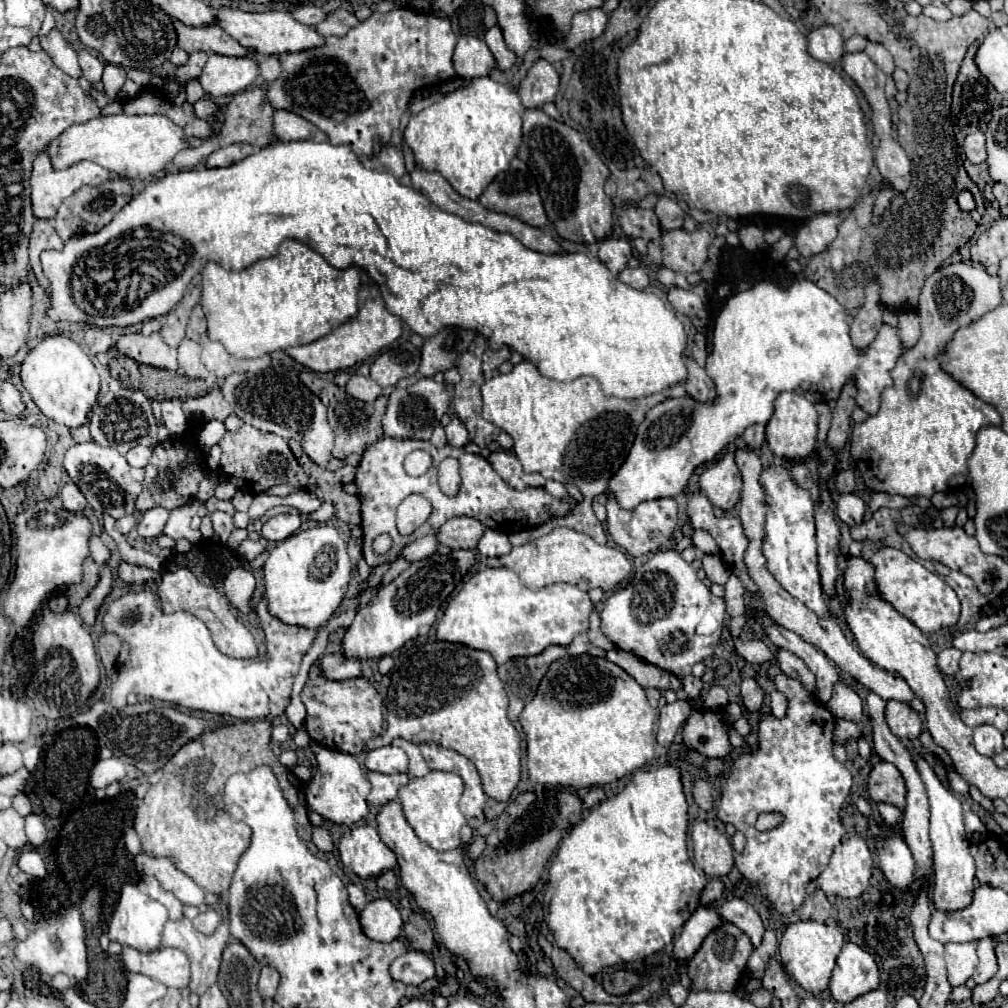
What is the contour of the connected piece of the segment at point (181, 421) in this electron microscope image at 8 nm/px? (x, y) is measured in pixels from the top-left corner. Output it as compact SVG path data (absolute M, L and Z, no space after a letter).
M171 399L171 401L163 401L161 407L163 407L163 425L169 429L171 437L181 437L185 431L187 431L187 425L189 425L189 419L187 415L183 413L181 409L181 401L179 399Z

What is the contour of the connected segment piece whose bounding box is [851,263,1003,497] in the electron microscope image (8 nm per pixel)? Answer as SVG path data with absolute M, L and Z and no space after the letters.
M951 263L939 267L931 277L927 277L917 307L923 331L921 339L915 347L899 357L895 369L891 371L895 383L883 391L879 413L853 427L851 455L857 461L857 467L863 473L869 489L887 491L903 497L931 497L937 491L949 489L953 477L967 475L967 459L975 449L977 431L985 425L1001 425L1001 415L993 405L981 401L969 389L959 385L949 373L945 373L939 361L939 353L943 353L959 327L967 327L975 319L981 319L987 311L999 307L1001 301L1003 297L999 289L999 277L989 275L985 269L973 267L969 263Z

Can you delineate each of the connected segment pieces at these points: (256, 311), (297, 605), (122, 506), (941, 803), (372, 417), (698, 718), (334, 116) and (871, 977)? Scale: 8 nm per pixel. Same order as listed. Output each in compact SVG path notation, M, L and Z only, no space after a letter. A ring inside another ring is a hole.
M285 239L277 255L261 259L243 271L227 271L209 261L201 275L201 307L209 325L209 339L223 343L237 359L255 359L293 345L313 343L357 317L359 269L339 271L295 239Z
M317 525L277 543L269 551L263 571L269 613L287 625L319 629L327 625L347 593L351 561L347 555L347 543L339 537L337 529L329 525Z
M93 441L73 445L65 453L63 465L65 465L67 475L71 477L71 481L83 491L85 499L89 501L89 505L95 511L107 513L107 515L111 515L115 519L137 513L135 511L135 499L141 493L145 469L129 467L125 457L119 451L115 451L113 447L101 447L101 445L93 443Z
M915 757L917 771L925 783L929 805L931 805L931 827L929 837L933 843L933 859L935 859L935 885L933 885L933 901L937 909L957 911L971 903L973 895L973 877L975 877L975 861L969 853L969 841L963 831L963 809L961 801L941 785L933 767L927 759Z
M307 371L301 375L301 381L315 393L319 395L319 399L323 401L323 405L329 411L329 423L335 429L335 447L333 447L333 457L337 459L345 459L351 453L363 453L375 439L379 439L383 435L383 427L381 427L381 415L387 409L387 397L379 397L377 399L377 411L375 411L375 403L365 403L365 401L357 401L353 397L347 395L345 389L337 387L333 381L321 379L317 375L313 375L313 371Z
M695 711L683 727L683 745L707 759L722 759L731 753L723 711Z
M405 7L389 13L375 11L369 19L353 27L345 37L325 37L323 47L285 55L281 61L283 73L279 79L269 83L267 97L275 109L293 111L317 125L329 137L329 143L349 145L355 155L365 157L373 153L375 135L381 135L383 143L391 139L393 129L399 127L399 119L417 89L445 83L457 77L451 65L455 43L457 37L451 31L449 19L421 15Z
M845 943L831 975L831 997L839 1003L849 1003L859 995L877 989L877 985L879 971L875 959L855 943Z

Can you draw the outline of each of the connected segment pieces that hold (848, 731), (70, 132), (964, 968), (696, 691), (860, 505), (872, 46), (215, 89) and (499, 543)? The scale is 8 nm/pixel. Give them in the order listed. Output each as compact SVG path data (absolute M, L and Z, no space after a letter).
M837 719L835 721L835 743L845 743L851 737L861 737L863 733L863 725L861 723L853 723L853 721L845 721L845 719Z
M121 113L111 117L97 117L81 125L71 125L67 131L63 131L57 139L51 141L47 151L55 169L67 169L73 163L89 159L109 169L117 177L147 181L165 171L173 157L187 147L191 145L187 143L183 129L171 123L171 119L167 119L165 115L129 117Z
M947 943L945 945L945 963L949 973L949 983L953 987L963 985L975 971L977 959L977 943Z
M689 675L689 677L683 679L683 689L685 689L685 693L687 693L689 699L699 699L701 697L701 687L703 687L701 679L697 679L693 675Z
M841 495L837 499L837 517L847 523L849 527L859 525L865 515L865 503L857 495Z
M867 43L865 53L877 63L877 67L879 67L883 73L891 75L891 73L895 71L895 63L893 63L893 59L891 59L891 53L889 53L883 45L879 45L879 43Z
M209 55L199 83L211 97L221 97L245 91L257 79L257 75L259 67L253 59Z
M487 529L485 537L481 539L481 543L479 543L477 549L485 557L499 557L501 553L507 553L511 549L511 545L507 541L507 535L501 535L501 533L495 533L495 531Z

